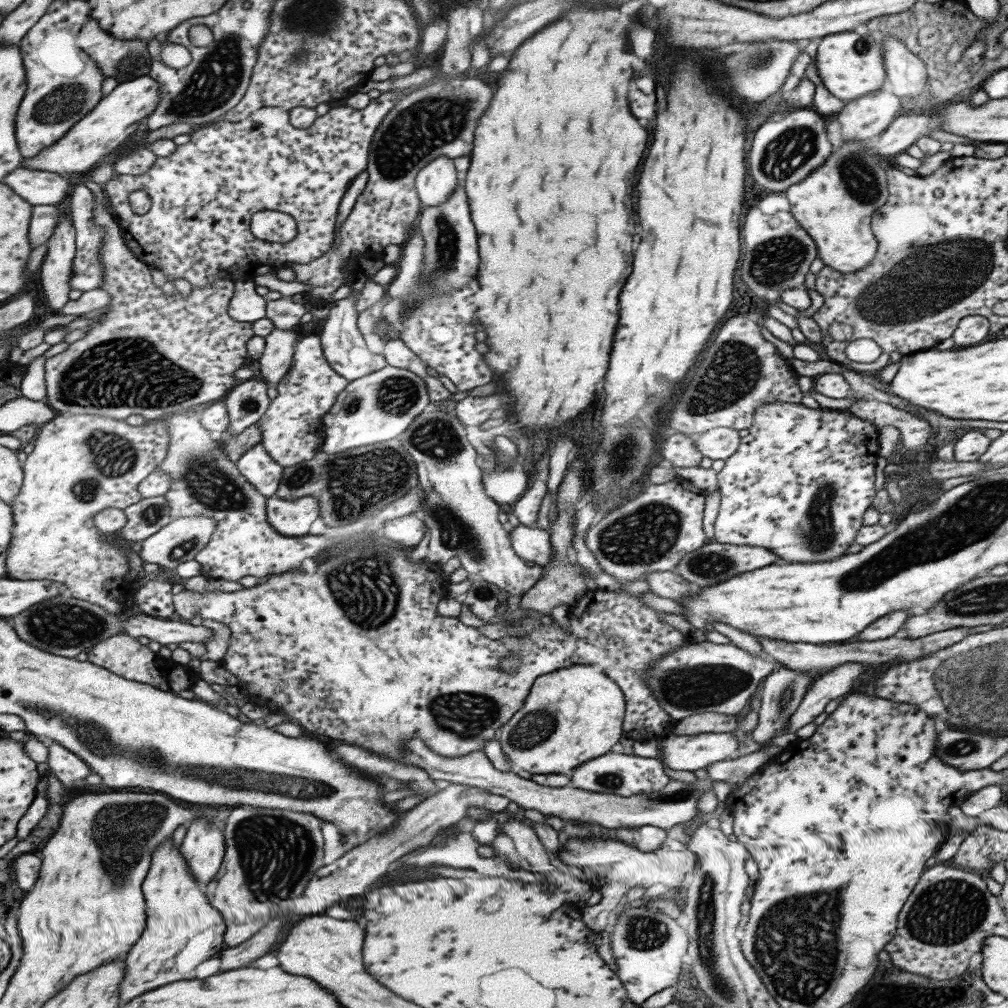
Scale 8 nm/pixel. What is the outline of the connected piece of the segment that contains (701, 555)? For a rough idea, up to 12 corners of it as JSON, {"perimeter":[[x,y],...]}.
{"perimeter":[[707,541],[674,572],[705,588],[778,562],[763,547]]}

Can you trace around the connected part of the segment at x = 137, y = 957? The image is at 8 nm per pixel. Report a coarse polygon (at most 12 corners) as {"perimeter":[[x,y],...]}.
{"perimeter":[[172,838],[141,883],[146,922],[119,1006],[221,950],[225,924]]}

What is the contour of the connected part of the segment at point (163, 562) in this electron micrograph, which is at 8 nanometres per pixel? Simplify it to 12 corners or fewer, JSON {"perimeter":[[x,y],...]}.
{"perimeter":[[177,517],[141,542],[142,562],[173,570],[194,558],[215,519]]}

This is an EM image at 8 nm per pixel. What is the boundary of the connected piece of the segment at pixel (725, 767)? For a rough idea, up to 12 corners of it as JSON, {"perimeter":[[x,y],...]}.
{"perimeter":[[782,748],[721,760],[709,765],[707,778],[741,786]]}

